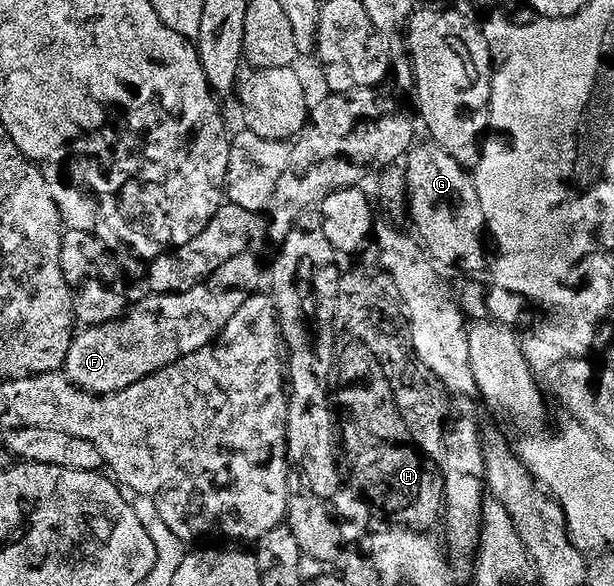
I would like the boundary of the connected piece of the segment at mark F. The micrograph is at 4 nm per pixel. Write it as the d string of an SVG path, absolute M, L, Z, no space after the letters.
M247 251L224 259L212 275L196 283L196 287L188 287L188 291L150 293L135 305L133 302L122 316L112 321L79 328L68 347L64 366L66 378L89 393L115 393L136 383L136 379L144 379L144 375L209 345L224 323L236 315L240 303L261 286L264 265L252 253Z

